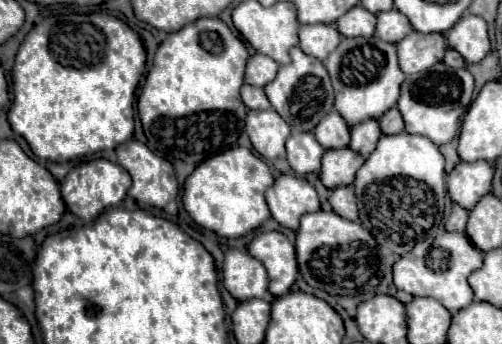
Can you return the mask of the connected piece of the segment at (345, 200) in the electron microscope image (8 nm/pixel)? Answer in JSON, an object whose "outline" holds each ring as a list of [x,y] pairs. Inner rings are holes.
{"outline":[[[338,187],[338,189],[332,189],[330,197],[328,197],[332,209],[348,219],[348,221],[358,221],[358,209],[356,209],[356,197],[352,193],[352,187]]]}

